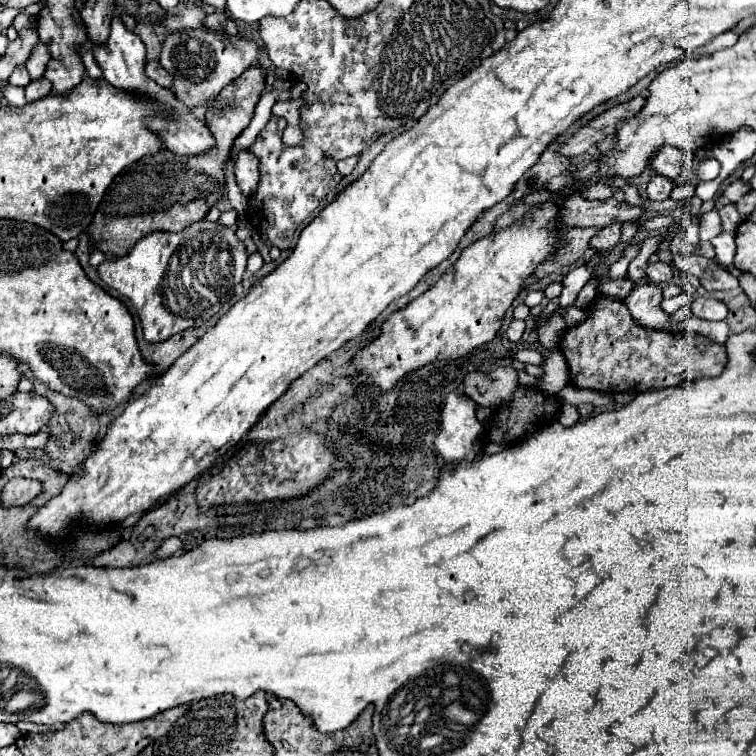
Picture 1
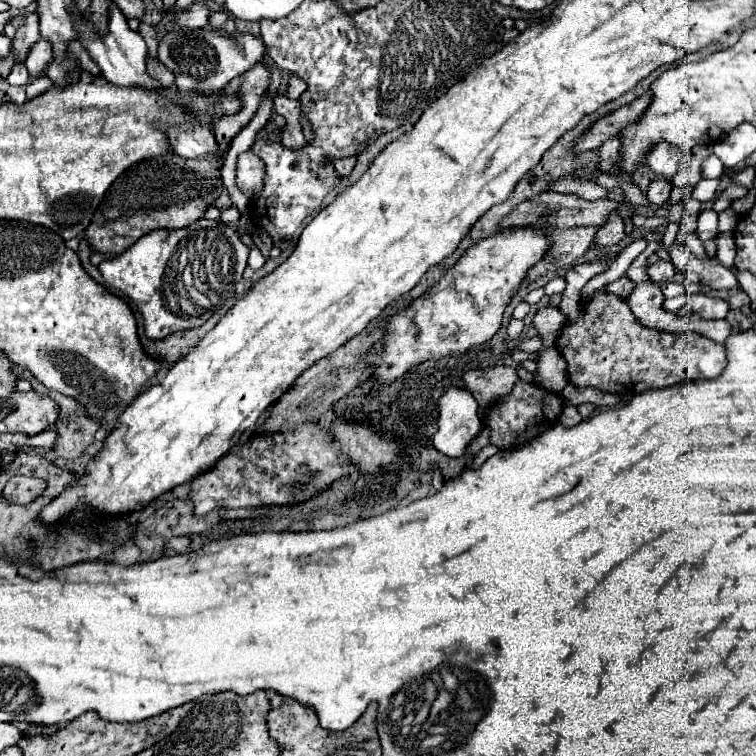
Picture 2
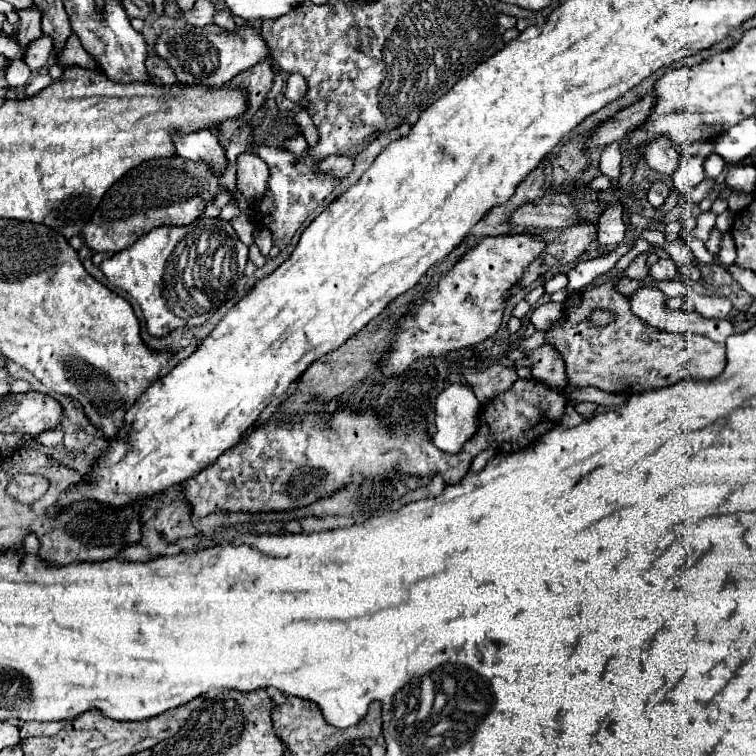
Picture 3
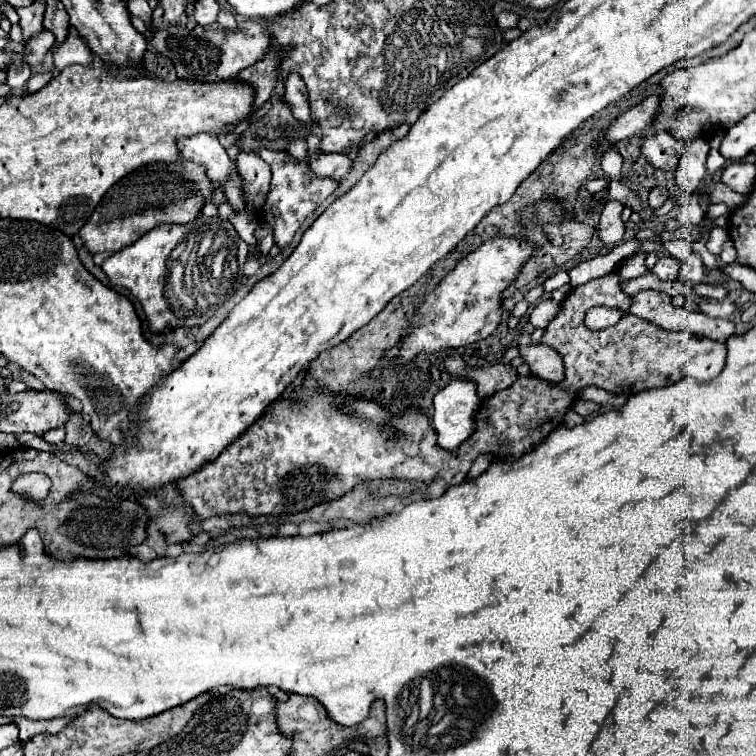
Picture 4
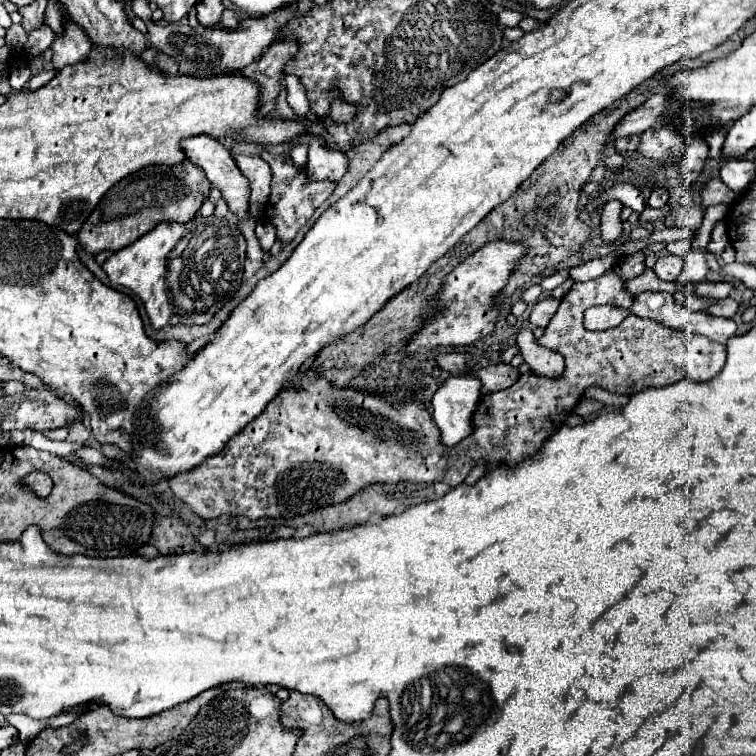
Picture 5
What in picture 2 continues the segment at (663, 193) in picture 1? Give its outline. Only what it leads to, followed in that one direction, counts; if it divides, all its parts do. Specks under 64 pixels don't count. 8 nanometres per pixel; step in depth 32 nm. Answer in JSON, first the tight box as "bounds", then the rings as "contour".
{"bounds":[646,178,672,206],"contour":[[[660,178],[660,180],[654,180],[654,182],[650,184],[650,188],[648,188],[648,192],[646,192],[646,198],[648,198],[650,204],[662,206],[662,204],[668,200],[670,190],[672,190],[672,184],[668,184],[664,178]]]}

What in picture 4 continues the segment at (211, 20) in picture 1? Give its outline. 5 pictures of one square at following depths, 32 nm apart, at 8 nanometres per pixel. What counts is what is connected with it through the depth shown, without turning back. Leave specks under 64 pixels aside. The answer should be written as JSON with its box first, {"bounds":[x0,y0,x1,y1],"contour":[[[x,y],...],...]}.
{"bounds":[218,10,236,30],"contour":[[[222,10],[222,14],[218,16],[218,24],[224,30],[236,30],[236,16],[232,10]]]}

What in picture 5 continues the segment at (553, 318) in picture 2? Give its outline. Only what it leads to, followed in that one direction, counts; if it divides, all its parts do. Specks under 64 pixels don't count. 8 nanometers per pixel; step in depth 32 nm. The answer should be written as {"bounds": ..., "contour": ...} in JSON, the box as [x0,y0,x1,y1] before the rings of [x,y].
{"bounds":[530,296,560,328],"contour":[[[552,296],[536,302],[536,306],[534,306],[534,310],[530,314],[531,324],[544,328],[552,320],[552,316],[556,313],[560,302],[560,300]]]}

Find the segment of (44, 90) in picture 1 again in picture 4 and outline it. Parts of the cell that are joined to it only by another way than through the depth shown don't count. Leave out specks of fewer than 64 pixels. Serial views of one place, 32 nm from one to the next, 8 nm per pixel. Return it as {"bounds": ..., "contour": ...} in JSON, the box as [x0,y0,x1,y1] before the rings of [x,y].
{"bounds":[26,72,52,92],"contour":[[[40,72],[40,74],[34,74],[28,84],[26,84],[26,90],[28,92],[38,92],[42,86],[46,86],[48,82],[52,80],[52,72]]]}

